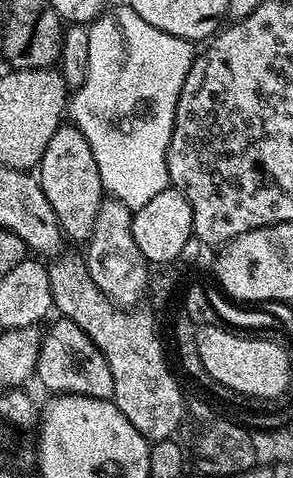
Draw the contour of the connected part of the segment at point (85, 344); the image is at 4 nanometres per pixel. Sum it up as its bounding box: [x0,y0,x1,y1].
[35,317,114,399]

